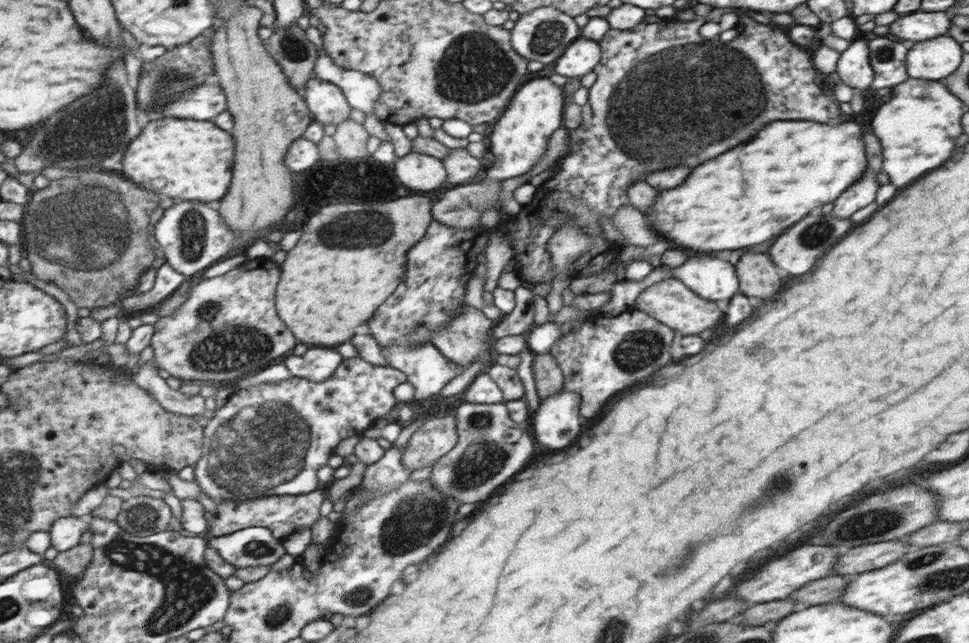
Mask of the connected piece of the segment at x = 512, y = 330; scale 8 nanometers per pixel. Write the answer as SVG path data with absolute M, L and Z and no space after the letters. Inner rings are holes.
M520 286L515 288L513 292L516 306L511 312L508 312L505 318L497 321L491 328L489 335L492 335L493 339L503 338L504 336L523 335L535 326L535 323L533 323L535 304L533 303L531 290Z

